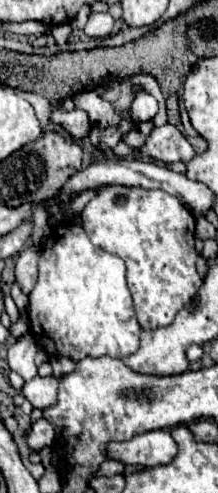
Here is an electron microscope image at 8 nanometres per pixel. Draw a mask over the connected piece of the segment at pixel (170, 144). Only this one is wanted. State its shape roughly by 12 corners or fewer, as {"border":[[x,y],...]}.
{"border":[[173,124],[155,126],[139,154],[163,164],[195,150]]}

